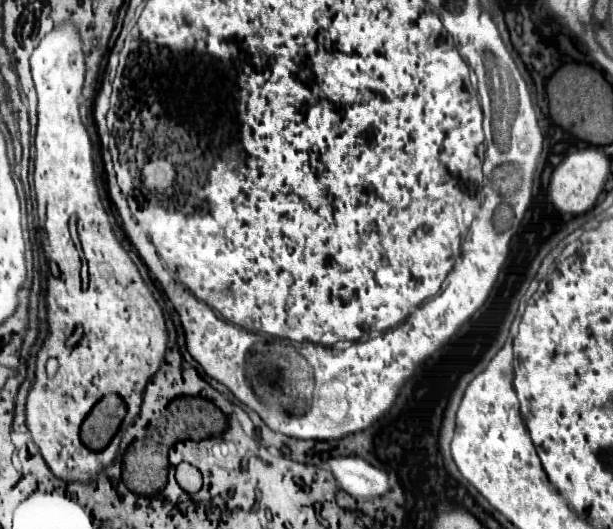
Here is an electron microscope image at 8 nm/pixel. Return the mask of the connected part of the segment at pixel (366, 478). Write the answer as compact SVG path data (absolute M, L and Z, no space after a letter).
M332 457L326 467L340 489L352 497L380 497L390 489L388 473L372 467L360 457Z

